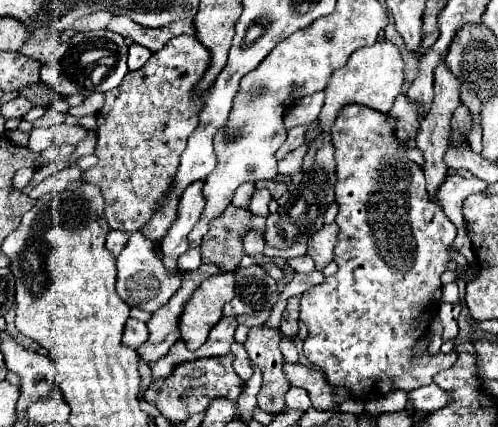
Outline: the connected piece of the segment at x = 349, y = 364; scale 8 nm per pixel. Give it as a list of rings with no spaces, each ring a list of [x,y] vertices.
[[[350,104],[340,110],[330,136],[336,148],[334,202],[338,204],[336,224],[340,234],[334,248],[334,262],[338,264],[338,272],[300,296],[300,320],[308,326],[304,356],[324,370],[330,384],[348,388],[356,400],[380,398],[392,390],[410,392],[430,384],[434,376],[450,368],[458,356],[456,352],[440,352],[436,356],[424,352],[420,358],[412,356],[412,346],[426,334],[422,330],[440,306],[440,274],[450,262],[448,246],[456,238],[456,226],[440,206],[428,198],[424,172],[406,158],[406,146],[396,138],[386,114]]]

